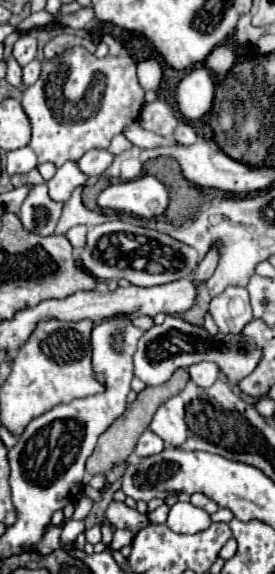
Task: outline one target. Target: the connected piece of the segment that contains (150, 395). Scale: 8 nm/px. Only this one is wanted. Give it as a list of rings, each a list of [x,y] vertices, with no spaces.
[[[179,368],[179,370],[171,376],[171,380],[167,380],[165,384],[161,384],[161,386],[147,386],[143,392],[139,392],[137,400],[127,406],[125,414],[123,414],[119,420],[115,420],[115,422],[111,424],[111,428],[105,430],[105,432],[99,436],[99,442],[97,442],[97,448],[95,448],[93,456],[87,460],[87,472],[89,472],[91,476],[95,476],[95,474],[105,474],[105,472],[109,472],[115,464],[125,462],[125,460],[129,458],[129,454],[135,450],[139,436],[149,428],[149,424],[151,424],[153,414],[157,412],[157,408],[159,408],[165,400],[169,400],[171,396],[179,394],[179,392],[185,388],[187,382],[189,382],[189,374],[187,374],[183,368]]]

